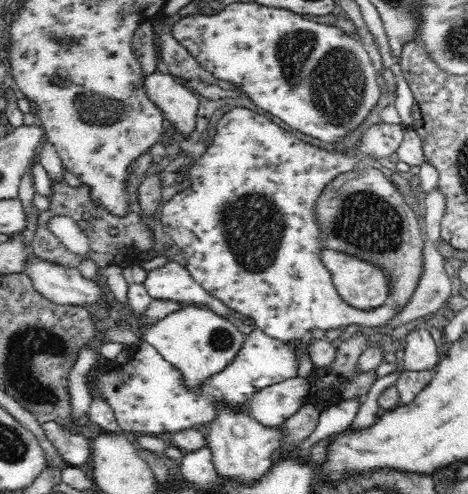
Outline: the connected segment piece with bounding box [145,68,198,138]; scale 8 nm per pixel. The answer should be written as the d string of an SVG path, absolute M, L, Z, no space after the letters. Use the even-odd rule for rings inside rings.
M163 69L145 76L148 99L162 111L164 119L175 127L176 132L189 138L196 128L198 99L180 79Z

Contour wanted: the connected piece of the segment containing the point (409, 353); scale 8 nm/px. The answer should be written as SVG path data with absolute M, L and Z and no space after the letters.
M425 325L410 331L403 347L404 360L400 369L406 371L424 371L435 369L439 362L438 350L433 336Z

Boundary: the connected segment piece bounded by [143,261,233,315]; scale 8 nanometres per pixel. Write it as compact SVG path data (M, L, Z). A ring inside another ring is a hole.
M168 262L158 270L148 271L148 276L143 284L148 295L154 300L190 303L204 306L213 312L221 314L233 313L220 300L214 299L203 286L200 286L185 267Z

